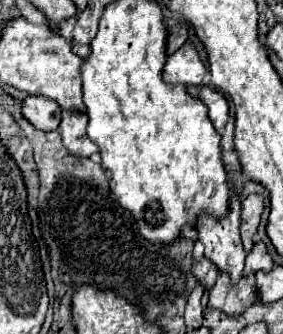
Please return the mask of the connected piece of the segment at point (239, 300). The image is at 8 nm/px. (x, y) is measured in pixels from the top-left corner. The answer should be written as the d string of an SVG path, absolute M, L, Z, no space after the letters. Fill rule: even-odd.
M220 274L216 286L210 290L210 306L226 312L226 316L240 316L240 312L246 312L246 308L256 302L254 282L254 276L246 276L232 286L230 278Z

